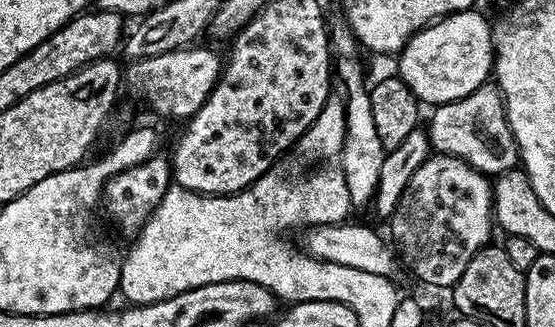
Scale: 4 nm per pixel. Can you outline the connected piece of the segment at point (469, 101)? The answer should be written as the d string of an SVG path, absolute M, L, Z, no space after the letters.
M494 83L482 84L473 94L434 109L429 125L430 147L436 153L457 156L488 177L497 177L518 165L519 152L507 121L503 93Z

